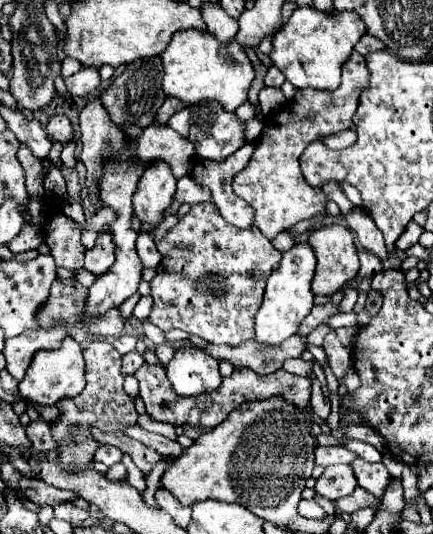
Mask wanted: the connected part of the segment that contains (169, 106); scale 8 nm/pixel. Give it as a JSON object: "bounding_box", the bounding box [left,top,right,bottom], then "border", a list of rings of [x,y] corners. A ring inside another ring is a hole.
{"bounding_box":[156,99,184,125],"border":[[[166,99],[164,101],[164,105],[160,107],[160,111],[158,111],[158,115],[156,115],[156,125],[166,125],[168,123],[168,119],[176,113],[176,111],[180,111],[184,107],[184,103],[180,105],[180,101],[176,99]]]}

